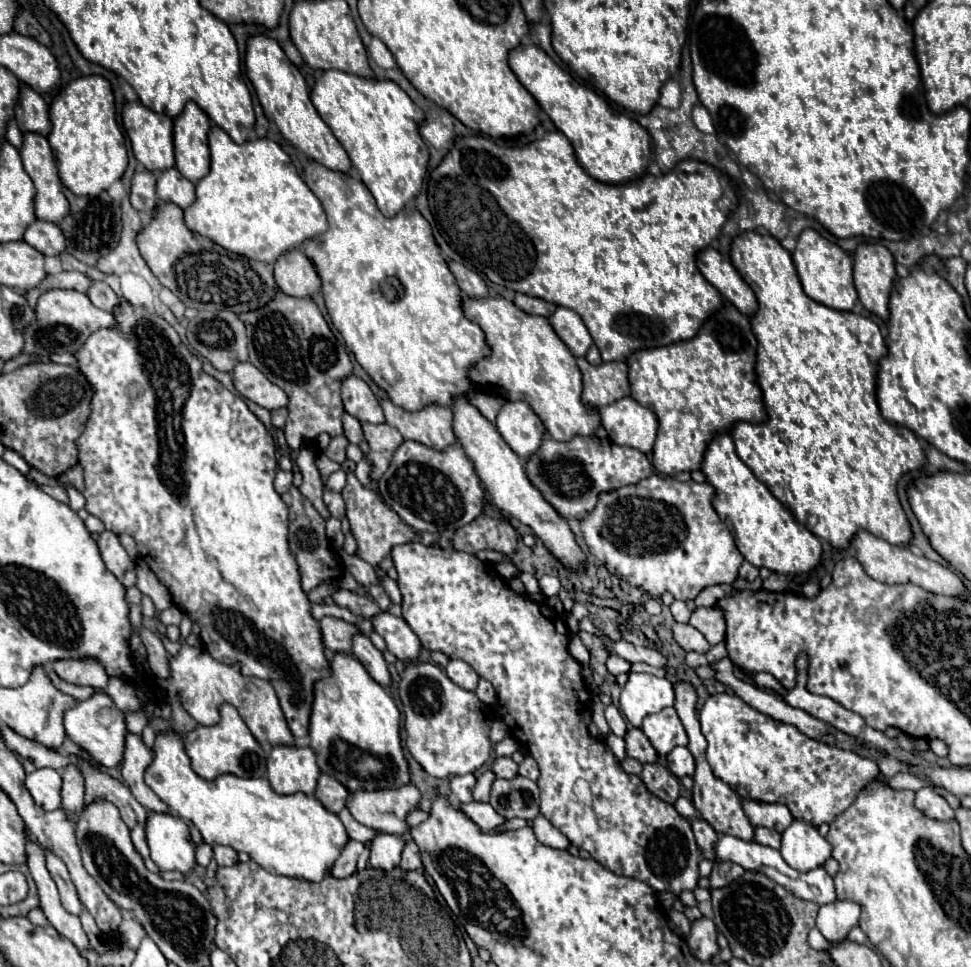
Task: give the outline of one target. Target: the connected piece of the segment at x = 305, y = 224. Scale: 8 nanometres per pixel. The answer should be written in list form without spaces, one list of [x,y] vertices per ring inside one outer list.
[[[213,126],[209,132],[209,150],[209,174],[195,184],[195,202],[183,210],[185,224],[189,224],[189,230],[207,236],[209,240],[213,240],[229,252],[269,264],[273,264],[283,252],[297,248],[303,240],[323,234],[327,230],[327,220],[321,202],[301,180],[291,158],[281,150],[277,142],[269,138],[257,138],[237,144],[225,130]]]

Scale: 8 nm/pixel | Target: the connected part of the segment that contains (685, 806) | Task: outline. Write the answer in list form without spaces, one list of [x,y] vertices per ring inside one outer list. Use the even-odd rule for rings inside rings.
[[[679,798],[675,804],[675,810],[683,816],[683,818],[691,818],[695,814],[695,808],[693,808],[693,802],[687,800],[687,798]]]

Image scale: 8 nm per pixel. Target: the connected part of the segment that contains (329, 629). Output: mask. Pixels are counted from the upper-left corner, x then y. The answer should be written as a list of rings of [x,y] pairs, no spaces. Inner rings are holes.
[[[325,616],[319,620],[321,626],[321,636],[323,636],[323,644],[333,650],[333,652],[349,652],[351,650],[351,636],[357,632],[355,626],[339,620],[339,618],[331,618]]]

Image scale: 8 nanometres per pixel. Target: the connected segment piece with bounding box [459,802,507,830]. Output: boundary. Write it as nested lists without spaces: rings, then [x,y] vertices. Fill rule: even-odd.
[[[469,802],[469,804],[459,804],[459,808],[475,822],[479,824],[481,830],[495,830],[501,824],[505,824],[507,820],[501,820],[501,816],[497,816],[497,812],[493,810],[493,806],[489,802]]]

